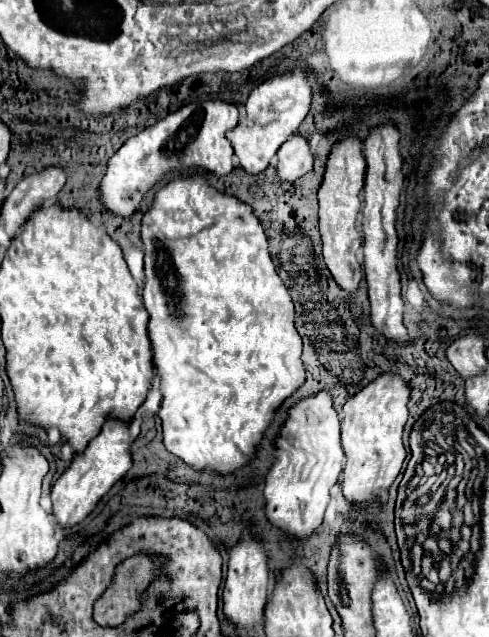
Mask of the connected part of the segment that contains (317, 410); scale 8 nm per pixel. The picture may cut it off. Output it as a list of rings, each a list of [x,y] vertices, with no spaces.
[[[330,392],[310,396],[290,408],[288,420],[278,432],[276,462],[264,484],[264,514],[268,522],[294,540],[306,540],[318,532],[330,502],[330,490],[344,472],[346,454],[340,442],[340,420],[332,408]]]

